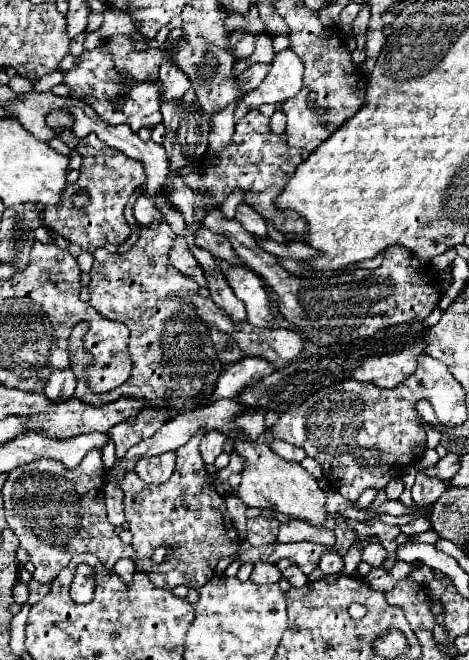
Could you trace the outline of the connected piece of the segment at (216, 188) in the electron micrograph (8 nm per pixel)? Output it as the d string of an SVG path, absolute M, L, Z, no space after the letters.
M251 110L245 118L241 118L235 126L235 134L231 136L229 146L219 150L217 162L210 168L206 167L207 155L199 159L199 164L189 174L183 174L183 182L197 194L197 196L213 196L213 200L219 204L227 194L235 188L243 190L245 202L253 206L265 220L273 222L275 228L285 232L285 236L293 236L299 240L305 234L305 220L297 212L281 212L275 210L275 198L283 192L285 184L289 182L291 174L295 174L297 164L303 160L299 148L287 146L285 136L273 134L269 130L269 118L265 118L259 110Z

